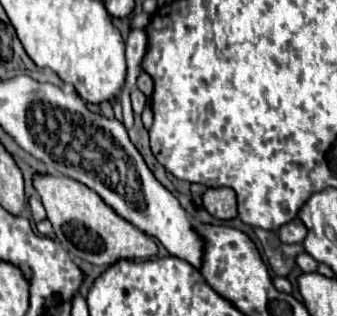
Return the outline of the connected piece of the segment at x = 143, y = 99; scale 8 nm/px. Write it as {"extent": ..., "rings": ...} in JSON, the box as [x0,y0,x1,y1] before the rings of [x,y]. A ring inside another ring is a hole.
{"extent":[132,90,148,114],"rings":[[[134,90],[132,92],[132,108],[134,108],[134,114],[142,114],[142,110],[148,106],[148,96],[142,94],[140,90]]]}

